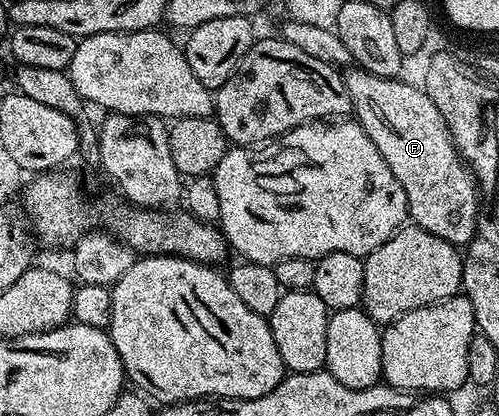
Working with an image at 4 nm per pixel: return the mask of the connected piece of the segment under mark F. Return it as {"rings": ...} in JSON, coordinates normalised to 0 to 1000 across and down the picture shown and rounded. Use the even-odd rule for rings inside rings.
{"rings":[[[721,163],[693,166],[687,185],[695,231],[703,231],[705,272],[713,291],[721,293],[735,327],[743,327],[743,346],[760,356],[760,375],[776,385],[776,404],[784,404],[792,433],[808,442],[808,462],[816,462],[820,524],[826,541],[896,577],[906,591],[930,594],[948,575],[948,563],[956,555],[960,450],[948,411],[934,399],[924,382],[924,370],[912,356],[900,308],[878,260],[852,226],[850,214],[812,202],[798,185],[752,183]]]}

